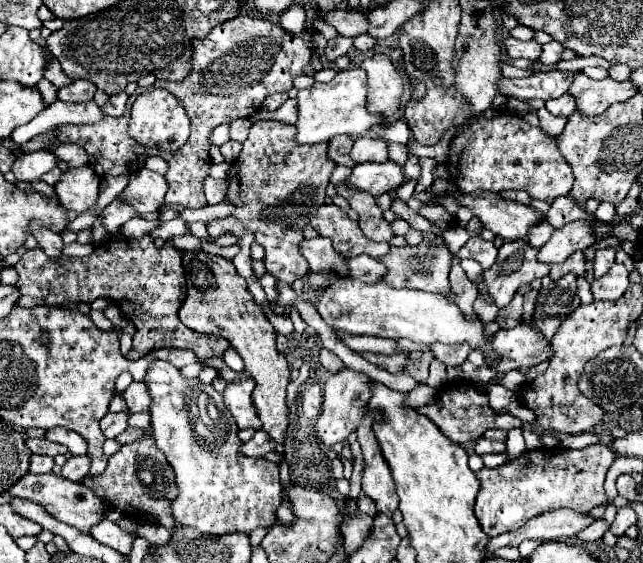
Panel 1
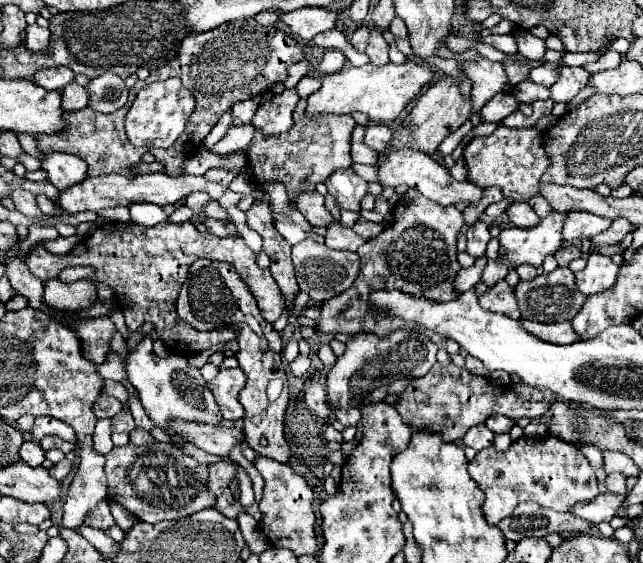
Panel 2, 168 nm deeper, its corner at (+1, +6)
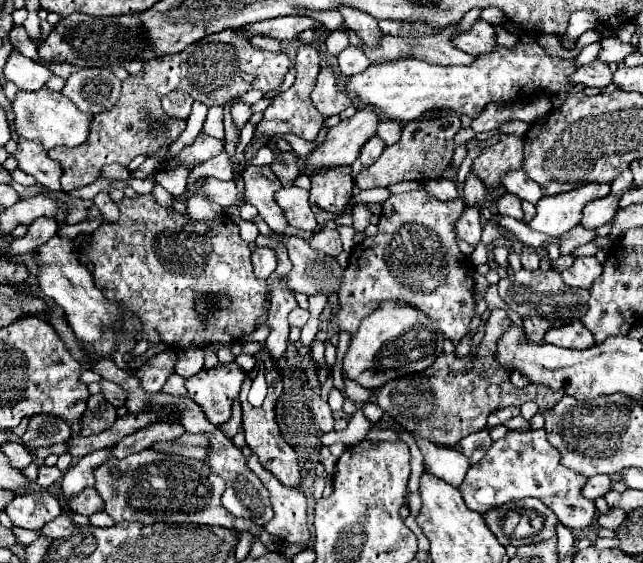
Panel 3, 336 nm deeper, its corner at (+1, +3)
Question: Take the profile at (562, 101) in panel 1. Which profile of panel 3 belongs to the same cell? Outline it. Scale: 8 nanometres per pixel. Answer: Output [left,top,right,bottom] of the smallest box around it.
[568,60,612,88]

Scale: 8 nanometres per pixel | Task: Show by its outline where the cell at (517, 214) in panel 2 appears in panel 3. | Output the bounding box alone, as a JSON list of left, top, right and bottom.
[496,192,524,220]

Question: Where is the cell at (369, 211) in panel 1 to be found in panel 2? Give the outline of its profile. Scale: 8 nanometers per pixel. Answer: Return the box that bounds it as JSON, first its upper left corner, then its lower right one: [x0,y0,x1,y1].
[324,169,368,211]

